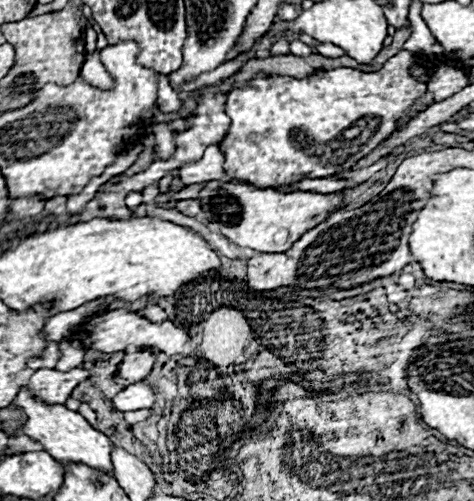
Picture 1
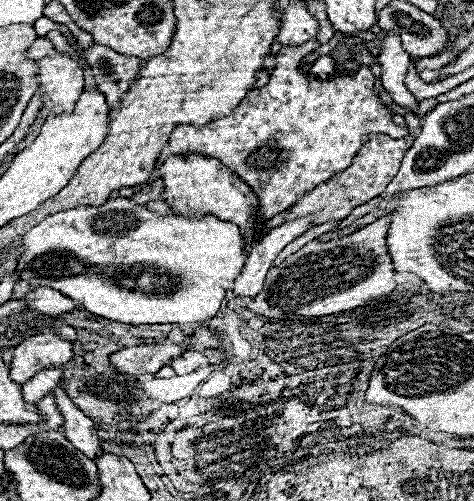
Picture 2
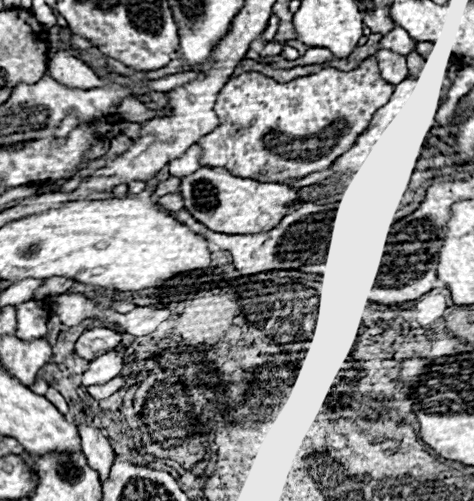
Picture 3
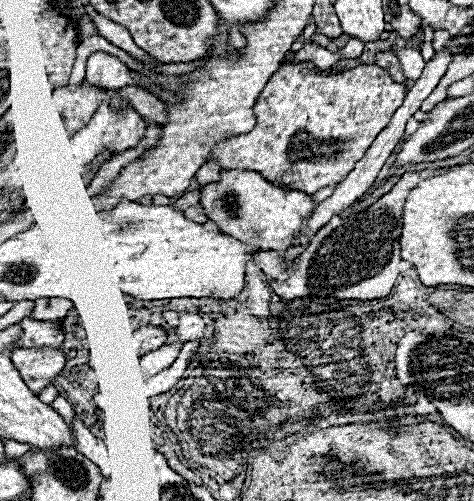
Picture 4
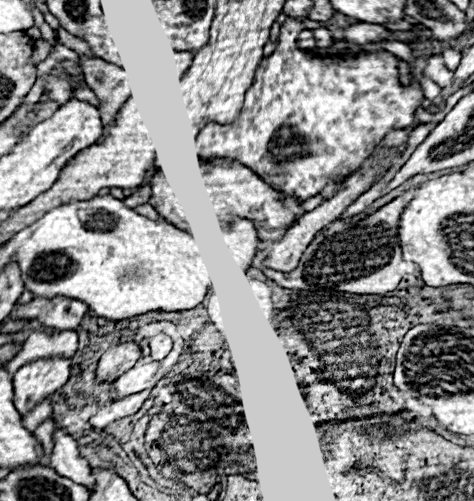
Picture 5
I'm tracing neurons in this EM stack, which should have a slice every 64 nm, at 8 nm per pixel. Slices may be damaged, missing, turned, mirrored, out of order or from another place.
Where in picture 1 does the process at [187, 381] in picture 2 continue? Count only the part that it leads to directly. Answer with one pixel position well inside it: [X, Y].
[134, 398]

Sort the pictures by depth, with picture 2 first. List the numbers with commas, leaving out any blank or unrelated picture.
2, 5, 4, 3, 1

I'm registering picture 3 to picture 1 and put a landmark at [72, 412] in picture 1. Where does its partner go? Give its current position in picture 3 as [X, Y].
[45, 400]

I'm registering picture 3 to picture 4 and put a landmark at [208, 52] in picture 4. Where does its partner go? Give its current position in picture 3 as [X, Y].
[171, 60]

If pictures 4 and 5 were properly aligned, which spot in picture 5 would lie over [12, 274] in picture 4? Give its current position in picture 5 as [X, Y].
[39, 268]

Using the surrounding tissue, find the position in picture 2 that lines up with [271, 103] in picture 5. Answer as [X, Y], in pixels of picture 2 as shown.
[265, 118]

